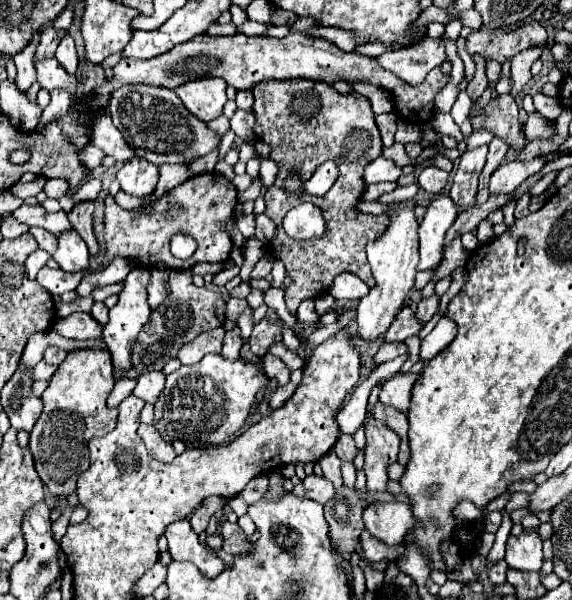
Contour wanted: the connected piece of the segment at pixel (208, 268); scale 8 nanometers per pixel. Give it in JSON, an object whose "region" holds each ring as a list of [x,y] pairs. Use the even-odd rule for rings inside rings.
{"region":[[[202,262],[196,264],[192,268],[192,273],[200,276],[205,276],[206,274],[216,274],[224,269],[222,263],[208,263]]]}

